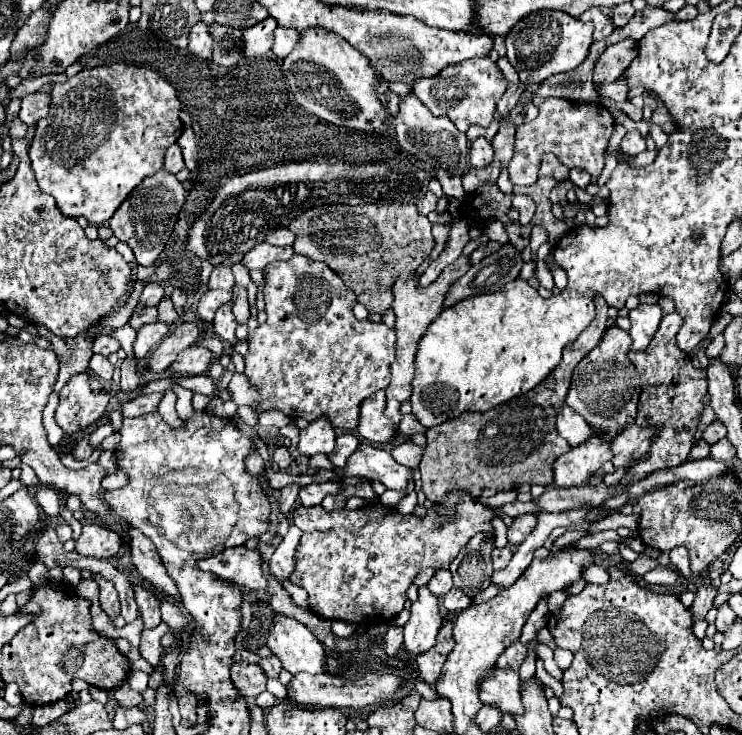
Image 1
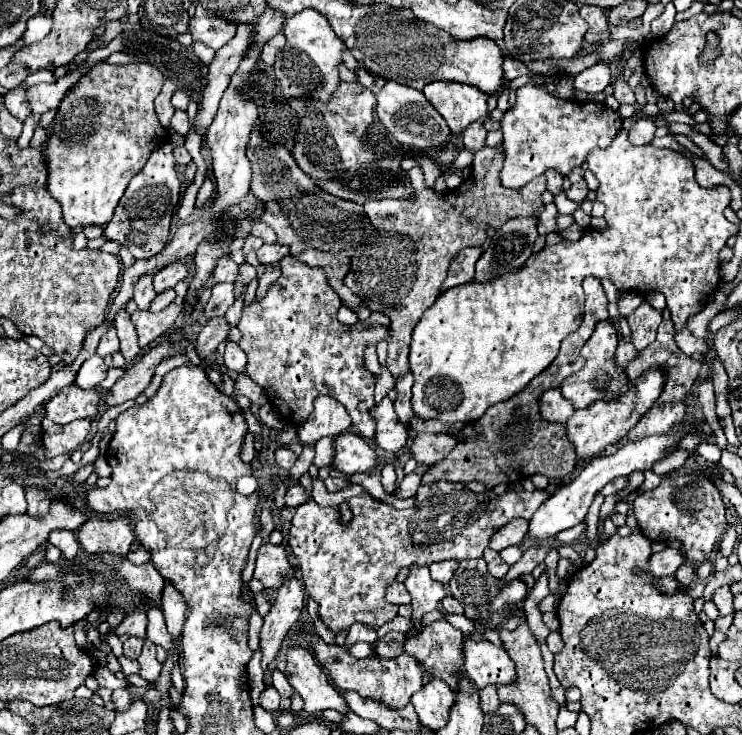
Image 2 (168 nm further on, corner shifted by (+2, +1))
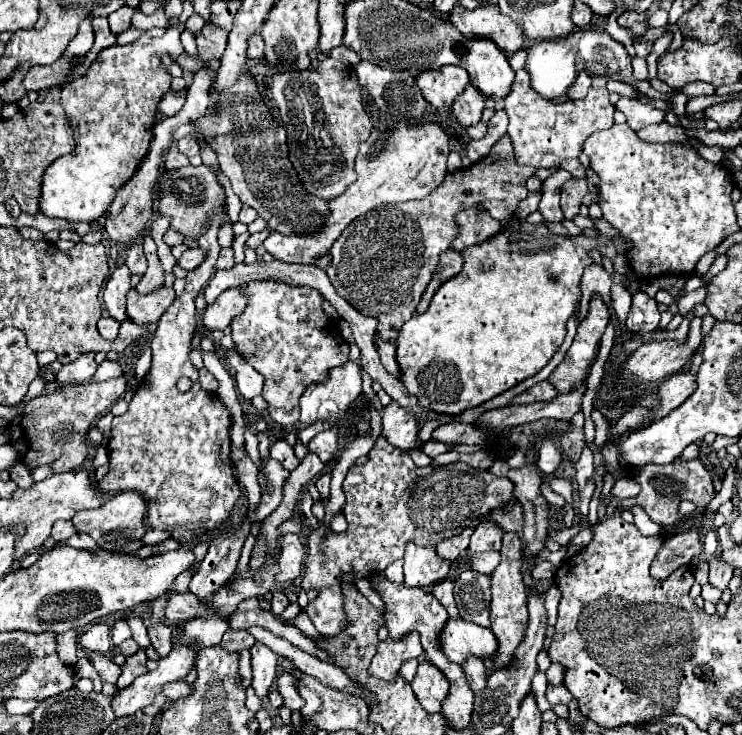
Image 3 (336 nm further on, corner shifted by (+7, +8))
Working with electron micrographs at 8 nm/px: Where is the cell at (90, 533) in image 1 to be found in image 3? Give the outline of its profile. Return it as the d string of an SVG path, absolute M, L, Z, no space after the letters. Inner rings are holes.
M117 493L109 497L95 511L75 513L73 525L79 533L87 533L101 549L115 553L135 553L143 547L143 535L147 533L145 513L147 513L147 501L139 497L139 493Z

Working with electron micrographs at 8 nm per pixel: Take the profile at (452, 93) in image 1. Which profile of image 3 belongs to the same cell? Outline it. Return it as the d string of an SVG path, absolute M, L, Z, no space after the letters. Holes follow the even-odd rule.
M447 65L437 71L423 71L415 77L423 97L435 105L437 109L449 109L453 105L455 95L463 93L465 85L469 83L469 75L461 67Z

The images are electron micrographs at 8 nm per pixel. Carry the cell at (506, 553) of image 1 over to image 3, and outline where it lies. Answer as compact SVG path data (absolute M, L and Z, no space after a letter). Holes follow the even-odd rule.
M485 551L485 553L477 553L471 557L471 569L489 575L495 565L499 565L499 551Z

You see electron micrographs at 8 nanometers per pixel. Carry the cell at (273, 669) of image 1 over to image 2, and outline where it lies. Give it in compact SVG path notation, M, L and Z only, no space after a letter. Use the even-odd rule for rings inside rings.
M274 670L272 672L272 676L270 676L270 682L272 682L272 686L280 692L280 696L286 696L286 698L290 698L292 694L294 694L294 688L288 684L288 680L286 680L286 676L280 672L280 670Z

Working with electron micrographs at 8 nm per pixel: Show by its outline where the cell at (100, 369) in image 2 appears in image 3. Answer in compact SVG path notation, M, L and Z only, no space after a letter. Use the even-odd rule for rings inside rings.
M83 353L83 357L77 357L73 363L67 363L61 367L57 373L57 385L77 385L77 383L87 383L93 379L93 373L97 369L95 355L93 353Z

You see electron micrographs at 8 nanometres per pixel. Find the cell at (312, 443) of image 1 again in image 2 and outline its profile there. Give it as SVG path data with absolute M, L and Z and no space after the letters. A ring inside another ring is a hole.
M330 396L314 400L314 412L298 428L298 438L304 444L316 444L324 436L338 436L350 428L350 416L342 404Z

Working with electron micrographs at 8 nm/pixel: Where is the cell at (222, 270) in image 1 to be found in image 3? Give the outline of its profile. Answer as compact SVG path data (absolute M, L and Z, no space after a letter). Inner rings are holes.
M221 249L219 253L219 259L217 259L217 269L231 269L235 265L235 259L233 259L233 249Z

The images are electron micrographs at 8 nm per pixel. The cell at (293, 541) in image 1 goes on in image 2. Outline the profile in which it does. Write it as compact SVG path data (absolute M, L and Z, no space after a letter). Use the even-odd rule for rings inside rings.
M284 578L282 586L278 588L278 598L272 604L268 616L264 616L264 626L260 632L260 646L264 652L262 668L266 670L268 664L276 658L280 644L290 630L290 626L298 620L300 610L304 606L304 588L296 578Z

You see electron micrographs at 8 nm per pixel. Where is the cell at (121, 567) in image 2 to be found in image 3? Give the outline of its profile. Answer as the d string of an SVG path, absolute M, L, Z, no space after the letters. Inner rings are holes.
M75 533L73 537L69 537L67 543L75 549L85 549L85 551L95 551L95 547L97 547L97 543L89 535L81 535L81 533Z

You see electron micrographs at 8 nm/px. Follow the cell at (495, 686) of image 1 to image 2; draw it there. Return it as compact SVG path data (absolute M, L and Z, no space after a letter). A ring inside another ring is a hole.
M466 640L464 670L476 688L486 688L488 684L502 686L516 682L514 664L506 654L506 650L494 646L488 640L480 640L480 642Z

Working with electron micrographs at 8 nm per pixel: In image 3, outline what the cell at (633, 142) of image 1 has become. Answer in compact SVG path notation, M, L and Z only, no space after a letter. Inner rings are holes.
M619 99L619 103L615 105L619 111L625 113L627 117L627 125L633 129L633 131L639 131L641 127L647 127L647 125L653 125L653 123L661 123L665 119L665 111L661 109L655 109L651 107L649 103L641 103L637 99Z

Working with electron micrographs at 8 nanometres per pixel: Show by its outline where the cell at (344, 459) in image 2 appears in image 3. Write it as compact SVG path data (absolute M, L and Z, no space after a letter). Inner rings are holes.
M333 427L333 429L327 429L327 431L317 433L317 435L309 441L307 449L309 449L311 453L317 453L317 457L319 457L323 463L329 463L331 457L335 455L335 451L337 451L337 429Z

